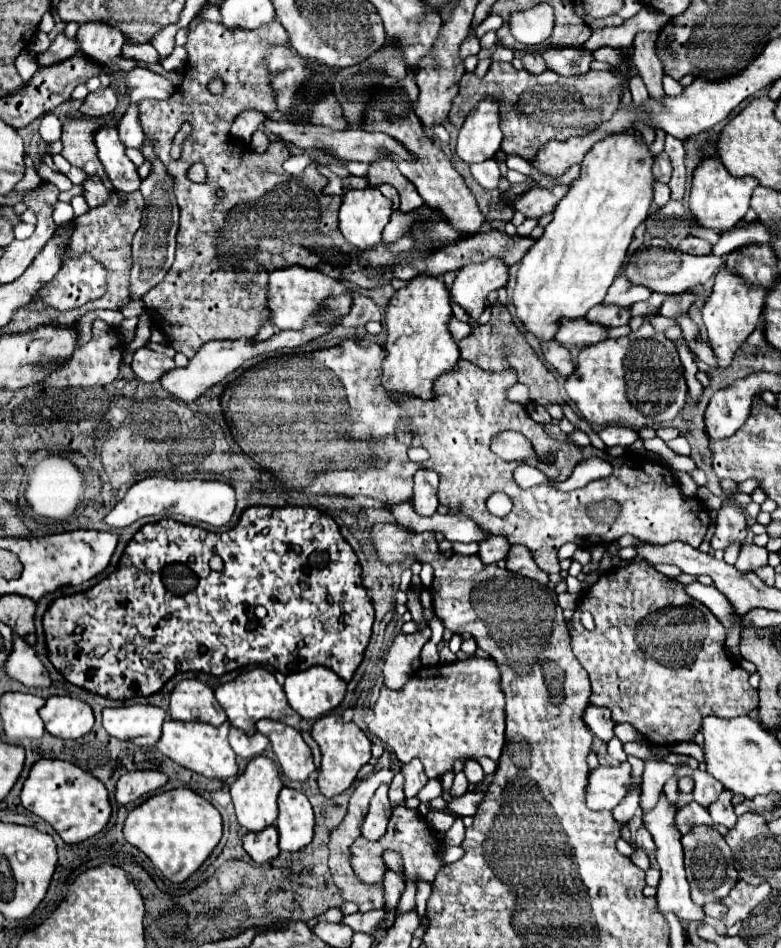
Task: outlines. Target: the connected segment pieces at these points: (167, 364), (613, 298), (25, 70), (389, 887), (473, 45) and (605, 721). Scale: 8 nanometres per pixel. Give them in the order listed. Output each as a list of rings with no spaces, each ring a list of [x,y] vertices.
[[[142,347],[134,353],[130,367],[138,379],[142,379],[146,383],[154,383],[160,379],[162,373],[174,369],[174,361],[162,353],[156,353],[156,351]]]
[[[618,275],[604,299],[606,305],[618,305],[618,307],[628,307],[632,303],[638,303],[638,301],[646,301],[650,297],[650,289],[646,287],[636,287],[636,285],[630,285],[626,277]]]
[[[23,51],[15,59],[15,66],[22,78],[23,83],[28,83],[34,73],[39,69],[37,63],[34,61],[35,53]]]
[[[386,871],[386,875],[384,875],[386,905],[384,907],[388,909],[388,917],[378,929],[388,929],[394,923],[394,909],[396,909],[396,903],[400,899],[402,891],[404,891],[404,875],[402,873],[394,873],[394,871]]]
[[[474,31],[464,39],[464,43],[460,45],[460,55],[462,55],[462,59],[466,59],[466,57],[470,57],[470,55],[478,55],[478,51],[480,51],[480,43],[478,43],[478,39],[474,37]]]
[[[588,705],[586,711],[584,711],[584,721],[588,725],[588,729],[598,737],[602,739],[604,743],[608,743],[612,737],[614,737],[614,723],[610,719],[610,711],[608,709],[602,709],[602,707],[594,707],[594,705]]]

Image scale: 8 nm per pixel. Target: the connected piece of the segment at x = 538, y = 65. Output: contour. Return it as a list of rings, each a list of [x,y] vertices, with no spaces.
[[[528,53],[528,55],[524,55],[522,63],[524,63],[524,69],[530,71],[530,73],[534,73],[534,75],[540,75],[546,69],[544,59],[542,59],[540,53]]]

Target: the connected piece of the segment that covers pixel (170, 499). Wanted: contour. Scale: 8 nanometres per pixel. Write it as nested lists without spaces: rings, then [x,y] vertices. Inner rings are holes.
[[[148,477],[134,483],[122,501],[114,505],[114,509],[106,515],[106,523],[112,529],[122,529],[132,525],[134,521],[148,517],[148,515],[162,515],[162,517],[180,517],[190,523],[208,523],[208,525],[226,525],[234,513],[236,499],[232,485],[224,481],[172,481],[160,477]]]

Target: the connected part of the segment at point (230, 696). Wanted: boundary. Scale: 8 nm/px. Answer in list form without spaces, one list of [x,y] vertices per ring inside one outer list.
[[[254,667],[254,669],[250,669],[250,671],[240,673],[236,679],[232,679],[232,681],[220,685],[214,693],[216,693],[218,703],[224,707],[230,725],[242,729],[246,735],[254,735],[254,725],[256,725],[256,721],[260,721],[260,719],[274,719],[274,721],[280,721],[280,723],[284,723],[284,725],[296,727],[296,729],[304,735],[304,739],[310,737],[306,731],[300,729],[302,717],[300,717],[298,713],[294,713],[292,707],[288,705],[288,699],[286,699],[286,695],[284,695],[282,685],[276,681],[274,673],[270,673],[270,671],[264,669],[264,667]]]

